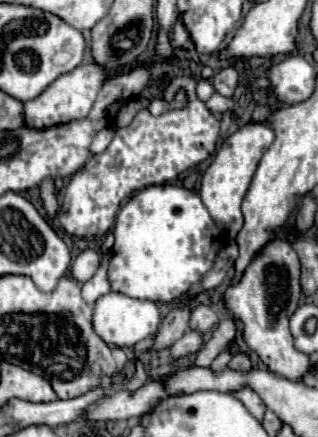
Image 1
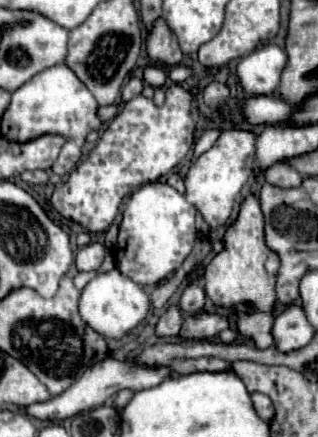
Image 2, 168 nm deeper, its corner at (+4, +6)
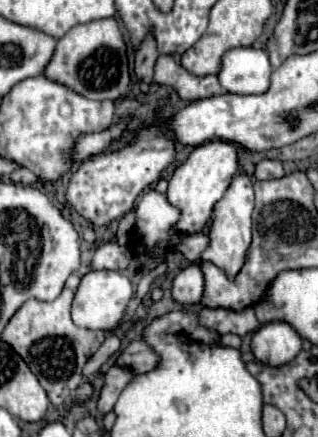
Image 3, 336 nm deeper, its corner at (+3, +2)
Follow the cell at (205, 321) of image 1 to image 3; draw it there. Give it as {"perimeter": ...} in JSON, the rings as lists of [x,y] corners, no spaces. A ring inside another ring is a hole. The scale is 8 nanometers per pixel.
{"perimeter":[[[191,264],[173,278],[173,298],[183,306],[199,304],[203,298],[203,272],[199,266]]]}

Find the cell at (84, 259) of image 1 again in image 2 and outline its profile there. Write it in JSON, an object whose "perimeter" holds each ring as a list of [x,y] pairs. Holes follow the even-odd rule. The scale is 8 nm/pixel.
{"perimeter":[[[92,242],[84,248],[78,250],[76,254],[76,268],[80,272],[92,272],[92,270],[98,270],[104,262],[104,256],[106,256],[108,248],[104,244],[98,244],[98,242]]]}

